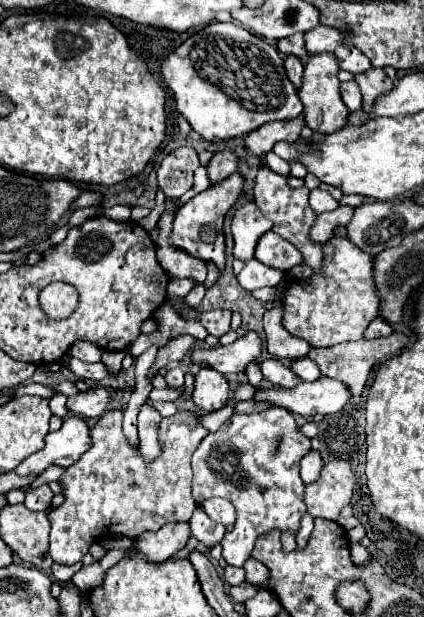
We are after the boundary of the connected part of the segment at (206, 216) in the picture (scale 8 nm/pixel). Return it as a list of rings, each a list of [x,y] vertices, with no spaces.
[[[236,171],[234,175],[230,175],[230,179],[224,179],[222,183],[214,183],[206,191],[198,193],[196,197],[192,197],[176,213],[174,229],[172,229],[172,237],[170,237],[172,245],[184,249],[184,251],[194,257],[212,261],[220,269],[220,273],[222,273],[224,271],[224,249],[226,249],[222,225],[224,225],[226,213],[240,199],[242,189],[244,189],[244,175],[240,171]]]

